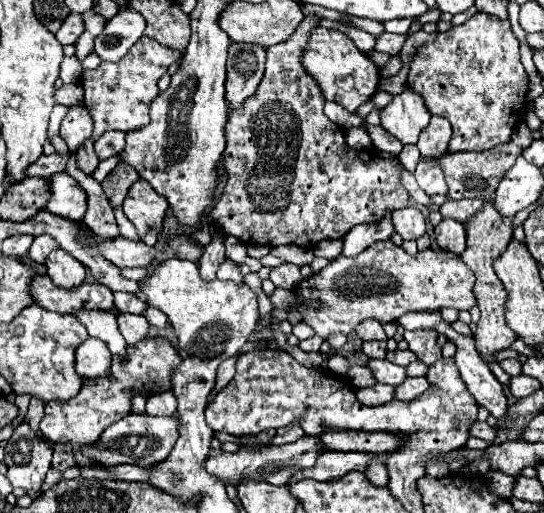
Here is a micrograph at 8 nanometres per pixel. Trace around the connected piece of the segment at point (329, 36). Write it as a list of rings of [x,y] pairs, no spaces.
[[[316,27],[312,31],[310,43],[304,49],[302,63],[306,71],[318,81],[326,101],[334,101],[350,113],[356,111],[362,103],[366,103],[380,83],[378,67],[362,51],[358,51],[356,45],[344,33],[330,31],[326,27]]]

